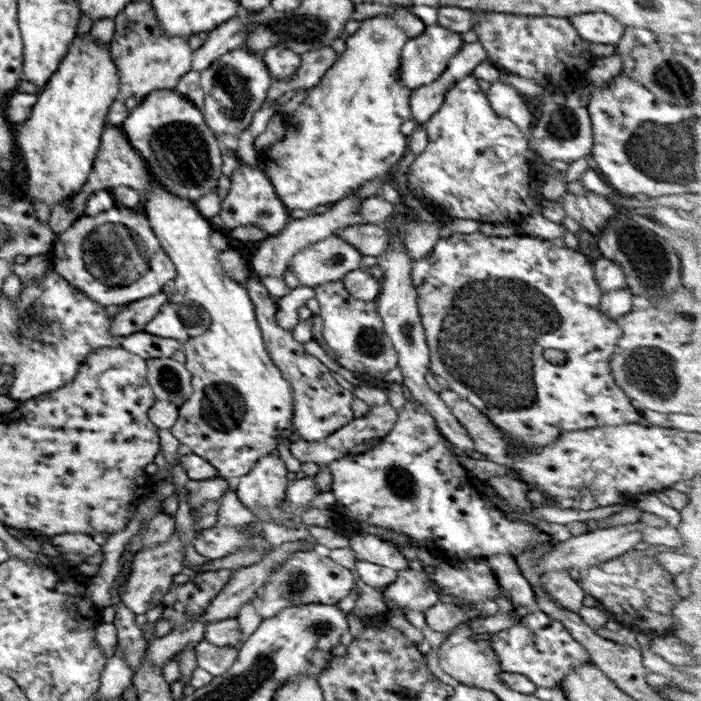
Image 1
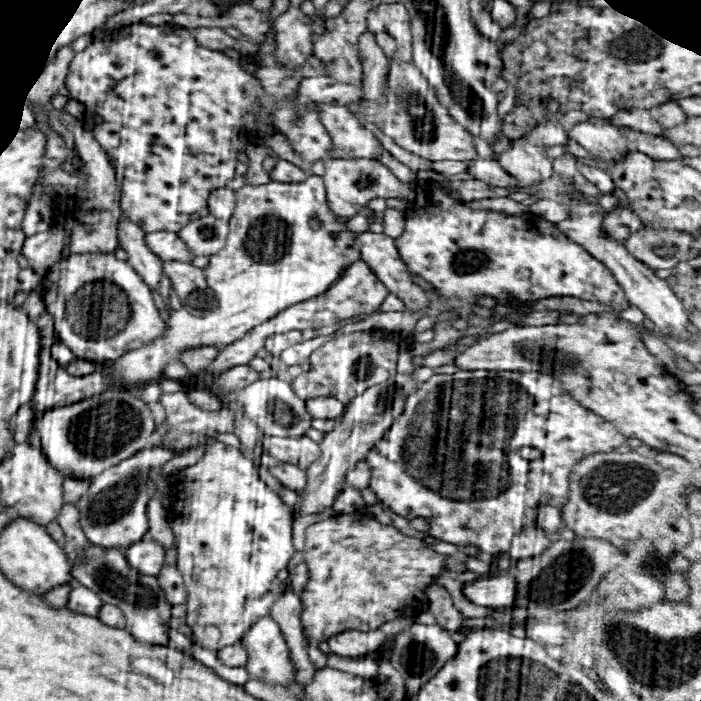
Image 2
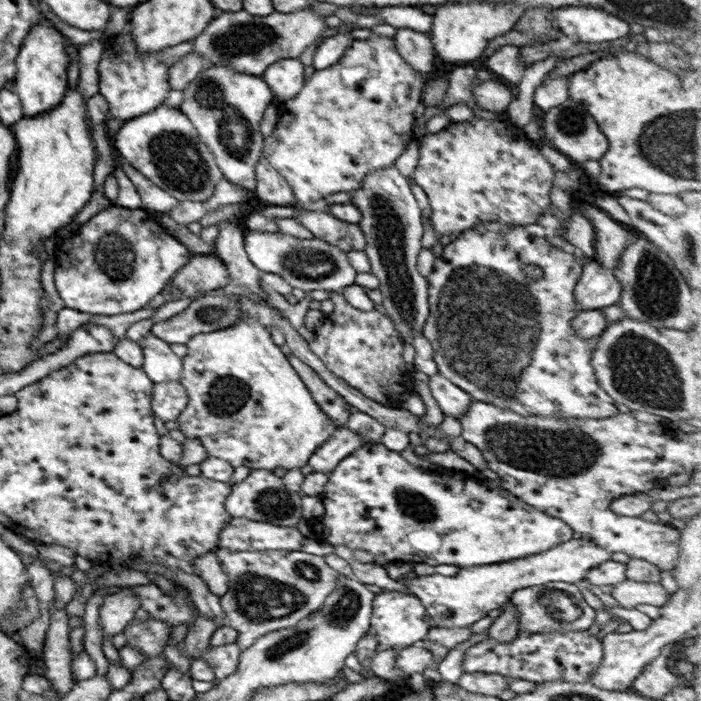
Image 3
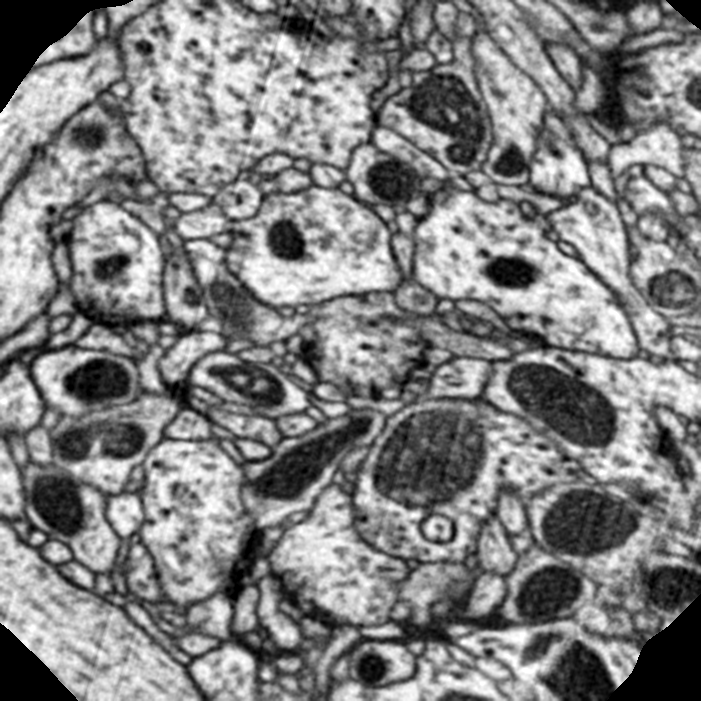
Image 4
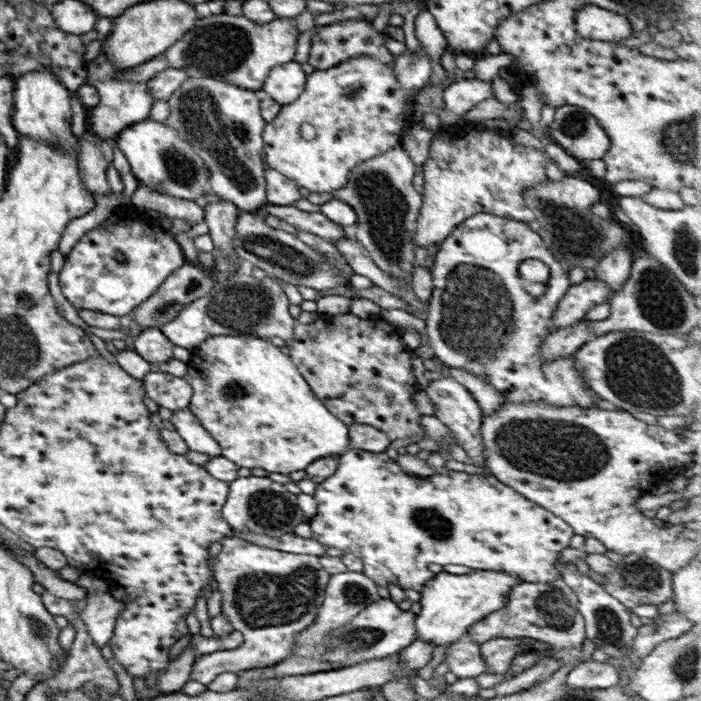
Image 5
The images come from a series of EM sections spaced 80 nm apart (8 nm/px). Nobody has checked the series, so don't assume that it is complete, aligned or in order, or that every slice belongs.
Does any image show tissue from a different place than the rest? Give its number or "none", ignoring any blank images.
none

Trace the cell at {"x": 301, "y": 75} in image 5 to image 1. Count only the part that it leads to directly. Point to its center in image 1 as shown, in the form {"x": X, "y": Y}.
{"x": 282, "y": 64}

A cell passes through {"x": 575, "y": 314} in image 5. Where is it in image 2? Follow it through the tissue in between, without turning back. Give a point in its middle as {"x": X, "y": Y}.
{"x": 530, "y": 541}

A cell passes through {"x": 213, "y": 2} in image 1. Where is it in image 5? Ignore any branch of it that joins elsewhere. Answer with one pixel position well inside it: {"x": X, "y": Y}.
{"x": 142, "y": 34}

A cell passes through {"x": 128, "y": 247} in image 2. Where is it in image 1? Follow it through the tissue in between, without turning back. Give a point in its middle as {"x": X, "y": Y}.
{"x": 133, "y": 318}

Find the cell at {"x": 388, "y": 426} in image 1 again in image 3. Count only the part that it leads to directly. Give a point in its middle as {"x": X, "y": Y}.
{"x": 343, "y": 442}

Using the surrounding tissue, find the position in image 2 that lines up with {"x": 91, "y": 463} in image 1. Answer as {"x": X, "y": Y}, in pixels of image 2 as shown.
{"x": 186, "y": 120}

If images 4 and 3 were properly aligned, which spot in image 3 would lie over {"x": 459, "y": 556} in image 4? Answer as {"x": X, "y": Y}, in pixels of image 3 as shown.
{"x": 567, "y": 265}

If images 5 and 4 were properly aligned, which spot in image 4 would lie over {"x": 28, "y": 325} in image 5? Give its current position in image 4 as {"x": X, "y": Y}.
{"x": 87, "y": 161}

